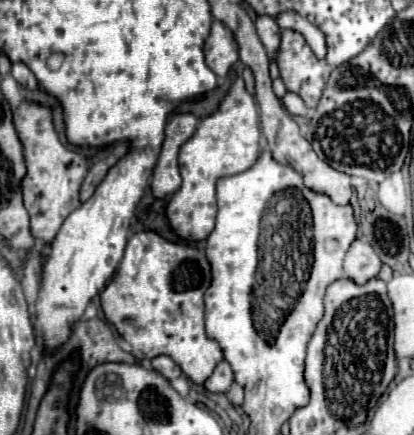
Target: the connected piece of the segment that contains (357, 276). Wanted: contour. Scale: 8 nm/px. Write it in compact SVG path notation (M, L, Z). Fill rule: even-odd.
M356 237L344 259L344 275L354 279L356 283L366 283L368 279L378 275L380 267L382 267L382 261L378 259L370 243Z

